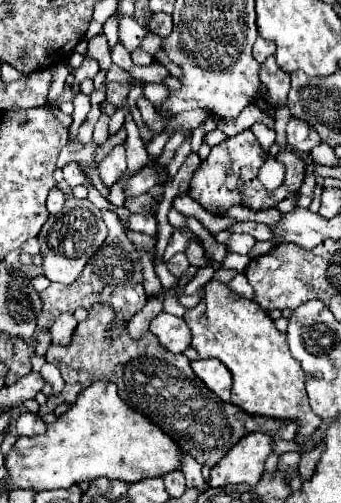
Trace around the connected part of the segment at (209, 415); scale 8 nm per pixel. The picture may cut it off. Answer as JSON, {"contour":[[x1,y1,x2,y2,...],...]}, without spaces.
{"contour":[[96,304,90,308,88,318,76,326,70,346,52,344,48,348,46,360,60,368,66,386,60,396,48,398,48,402,38,412,40,416,54,412,54,408,60,404,74,404,82,390,86,390,92,382,102,380,114,382,118,386,120,398,130,408,160,426,180,446,180,450,196,458,198,464,214,466,248,432,266,432,274,440,296,438,298,422,278,422,276,418,272,420,252,416,234,404,224,404,204,386,204,382,194,376,190,360,184,354,170,354,158,344,154,334,146,332,140,340,132,340,124,328,120,338,108,340,106,330,112,326,112,320,114,310,110,306]]}

